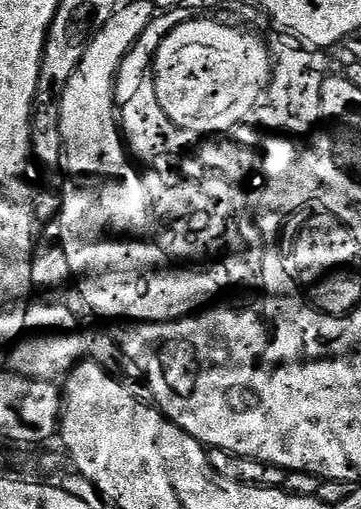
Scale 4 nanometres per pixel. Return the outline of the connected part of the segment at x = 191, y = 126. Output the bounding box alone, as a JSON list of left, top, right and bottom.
[154,18,271,134]

